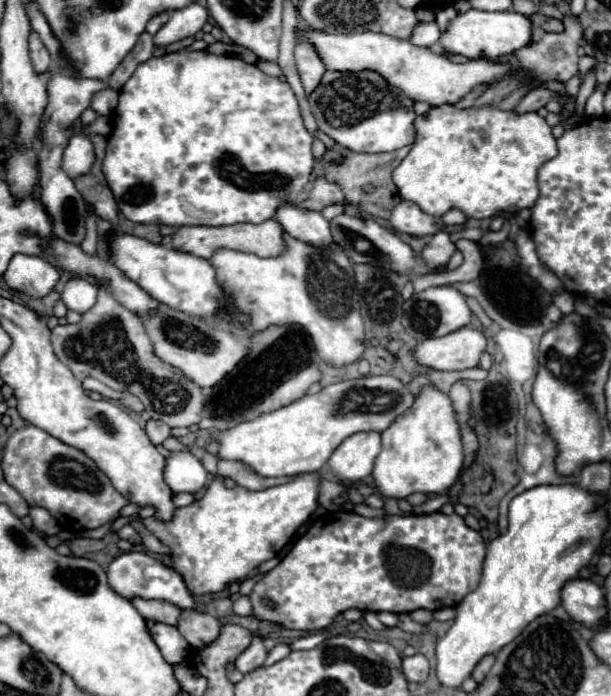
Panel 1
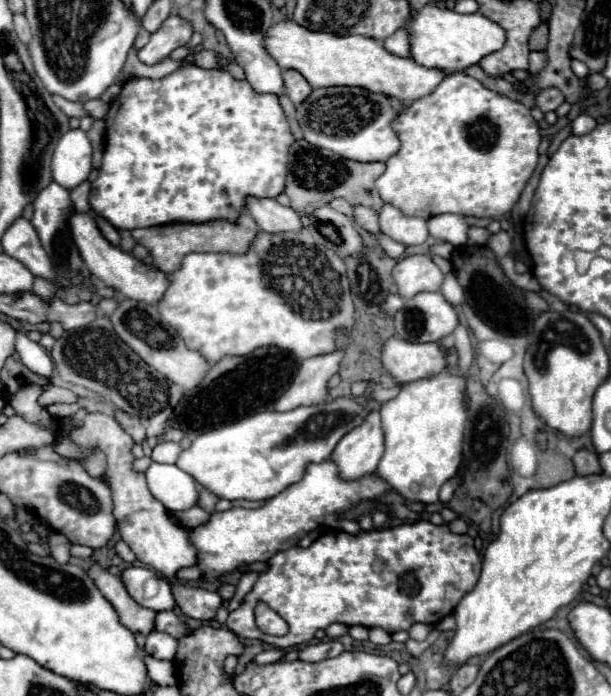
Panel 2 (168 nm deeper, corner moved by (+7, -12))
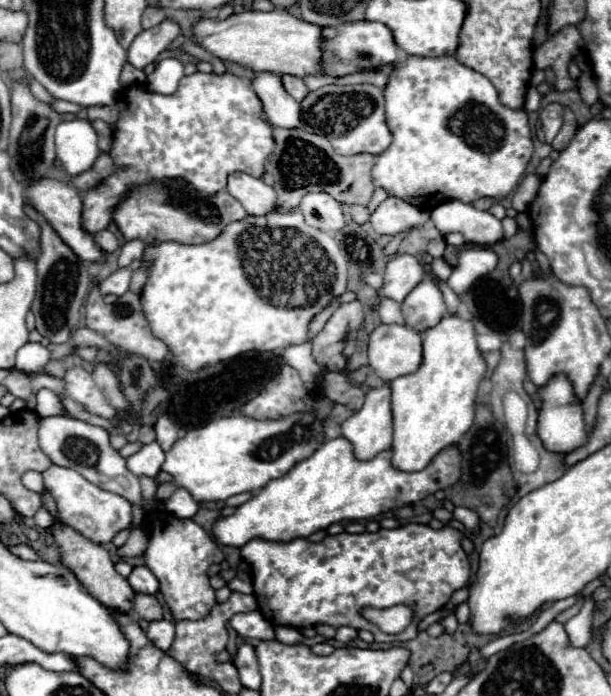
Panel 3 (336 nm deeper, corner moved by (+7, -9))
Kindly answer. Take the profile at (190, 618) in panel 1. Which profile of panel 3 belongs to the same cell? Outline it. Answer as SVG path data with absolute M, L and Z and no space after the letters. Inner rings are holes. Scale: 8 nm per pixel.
M136 593L136 601L132 601L132 611L138 617L146 619L146 621L158 621L158 619L162 619L162 605L152 595Z

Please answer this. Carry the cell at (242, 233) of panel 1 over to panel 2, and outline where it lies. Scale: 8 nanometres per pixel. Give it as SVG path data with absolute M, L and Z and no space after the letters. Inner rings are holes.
M244 210L242 216L238 218L236 224L218 220L218 222L208 222L208 224L168 224L168 226L152 226L152 228L138 228L132 230L132 236L138 244L146 246L152 254L152 264L166 272L172 274L176 272L176 268L180 268L182 258L190 252L222 252L222 254L244 254L248 252L252 240L256 238L258 226L252 220L252 216L248 216L248 212Z

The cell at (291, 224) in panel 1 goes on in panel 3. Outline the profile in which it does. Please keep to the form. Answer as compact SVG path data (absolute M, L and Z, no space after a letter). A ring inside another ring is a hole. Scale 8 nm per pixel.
M230 173L226 191L238 199L250 215L266 215L276 209L274 189L248 173Z

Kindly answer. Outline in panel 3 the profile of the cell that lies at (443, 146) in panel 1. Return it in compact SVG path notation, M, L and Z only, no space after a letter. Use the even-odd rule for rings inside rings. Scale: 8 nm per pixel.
M408 55L404 61L392 65L388 83L384 87L384 99L386 99L386 125L392 133L392 143L384 153L378 155L372 167L372 181L376 187L386 189L388 195L404 199L406 203L422 209L430 209L436 203L448 199L460 199L464 203L472 203L480 197L502 199L510 191L514 191L516 185L520 183L524 169L532 157L528 113L524 109L514 111L504 107L498 101L494 85L482 73L468 69L452 55L444 57ZM468 125L476 127L476 131L466 133ZM472 135L480 137L482 143L476 143Z

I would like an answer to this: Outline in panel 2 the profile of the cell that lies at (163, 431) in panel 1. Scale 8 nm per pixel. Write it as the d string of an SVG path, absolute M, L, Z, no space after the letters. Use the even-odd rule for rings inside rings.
M118 412L118 414L116 414L116 420L118 420L120 426L132 436L132 440L134 440L136 444L146 442L146 432L144 432L144 426L142 426L140 420L136 420L134 416L130 416L130 414L126 414L126 412Z

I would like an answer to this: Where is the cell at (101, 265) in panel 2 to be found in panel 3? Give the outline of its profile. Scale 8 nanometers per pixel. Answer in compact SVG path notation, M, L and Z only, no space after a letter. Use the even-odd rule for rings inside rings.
M42 177L40 181L32 181L32 185L28 185L26 189L26 201L52 225L52 229L56 229L56 233L60 235L60 239L84 261L102 261L104 259L104 251L94 243L92 235L88 235L82 229L82 195L70 187L68 183L54 179L54 177Z

